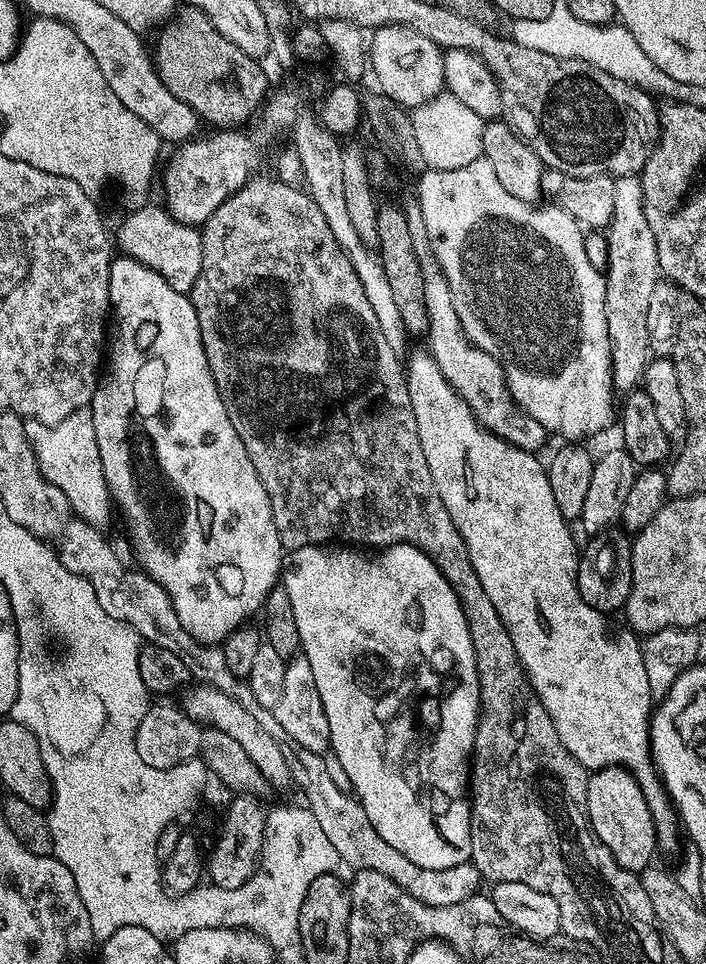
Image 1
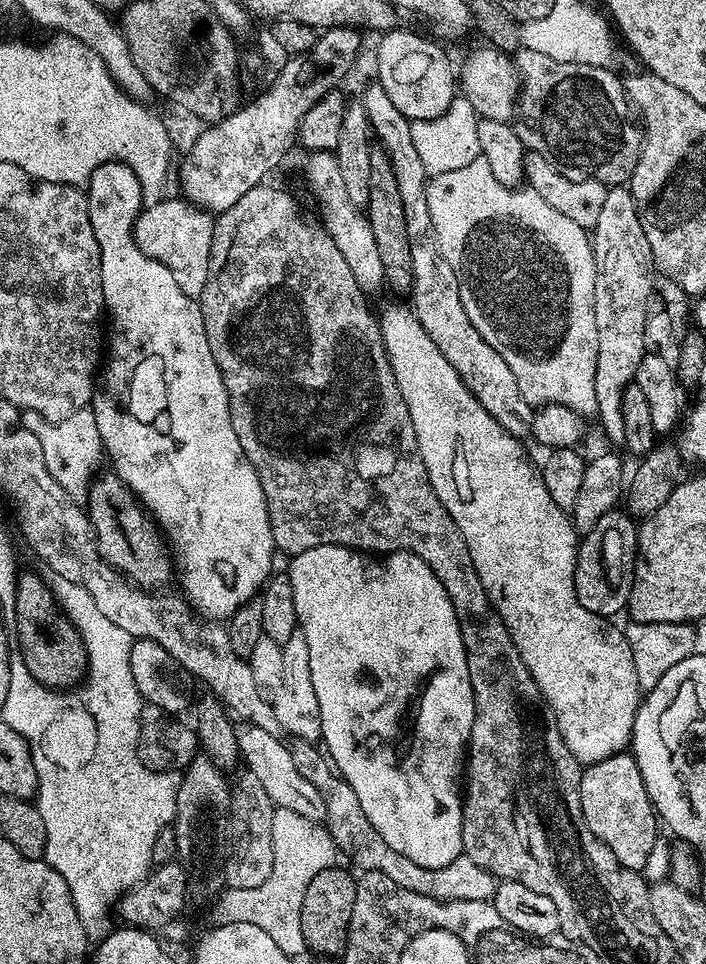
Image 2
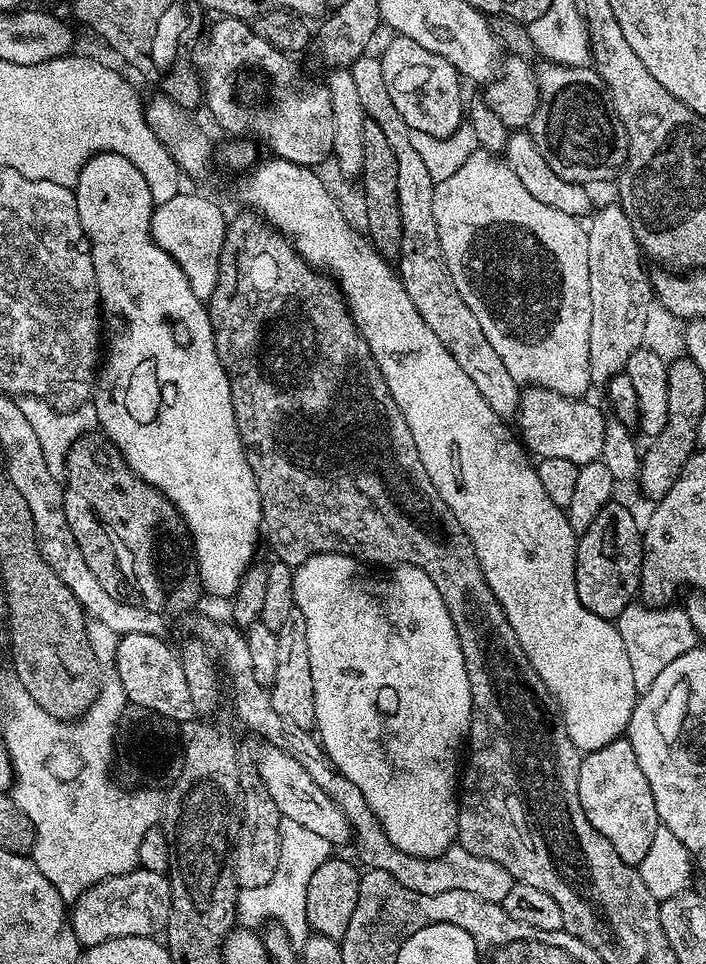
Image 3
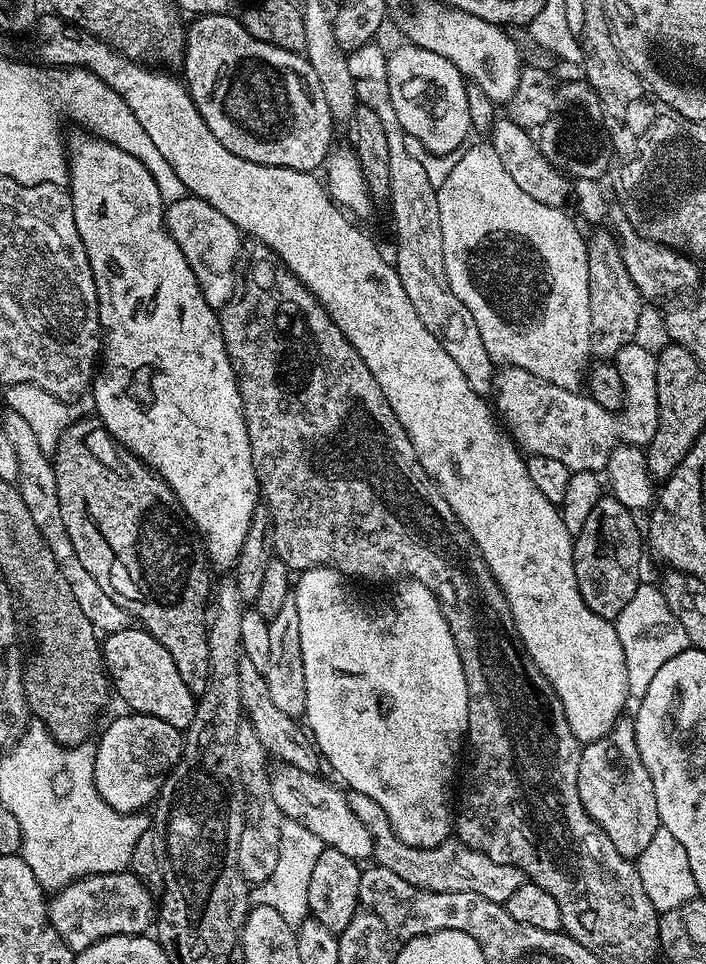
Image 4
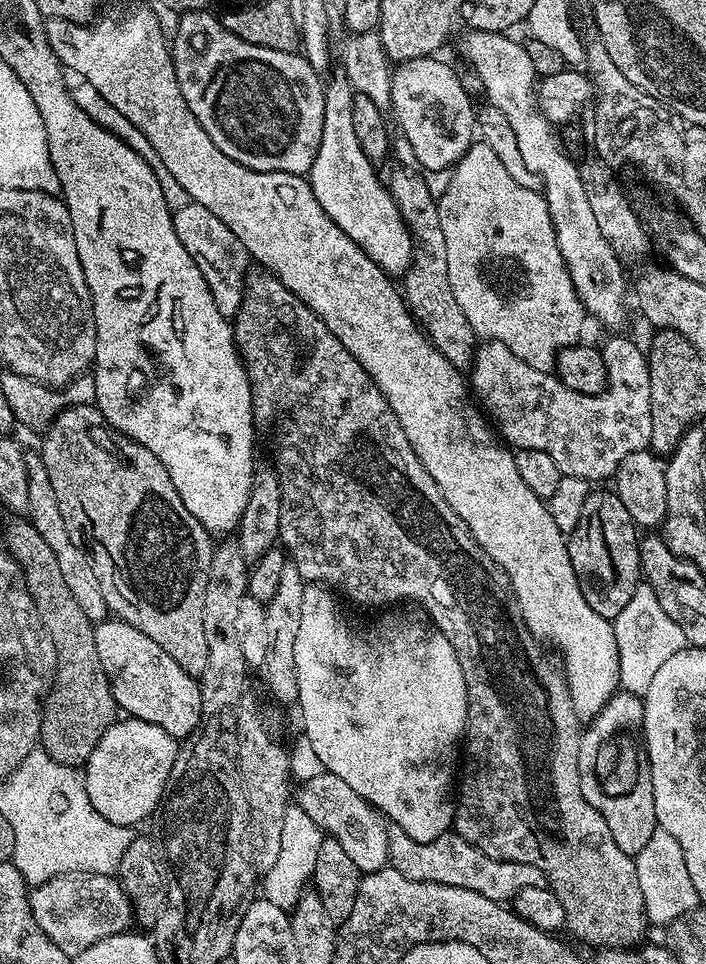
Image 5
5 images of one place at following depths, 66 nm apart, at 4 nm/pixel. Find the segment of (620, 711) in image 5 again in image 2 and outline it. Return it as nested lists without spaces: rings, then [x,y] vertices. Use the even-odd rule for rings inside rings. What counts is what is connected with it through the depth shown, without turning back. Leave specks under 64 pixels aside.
[[[623,751],[587,765],[580,773],[580,801],[582,818],[586,818],[594,838],[604,843],[622,866],[643,873],[646,858],[650,858],[658,839],[658,817],[635,756]]]

